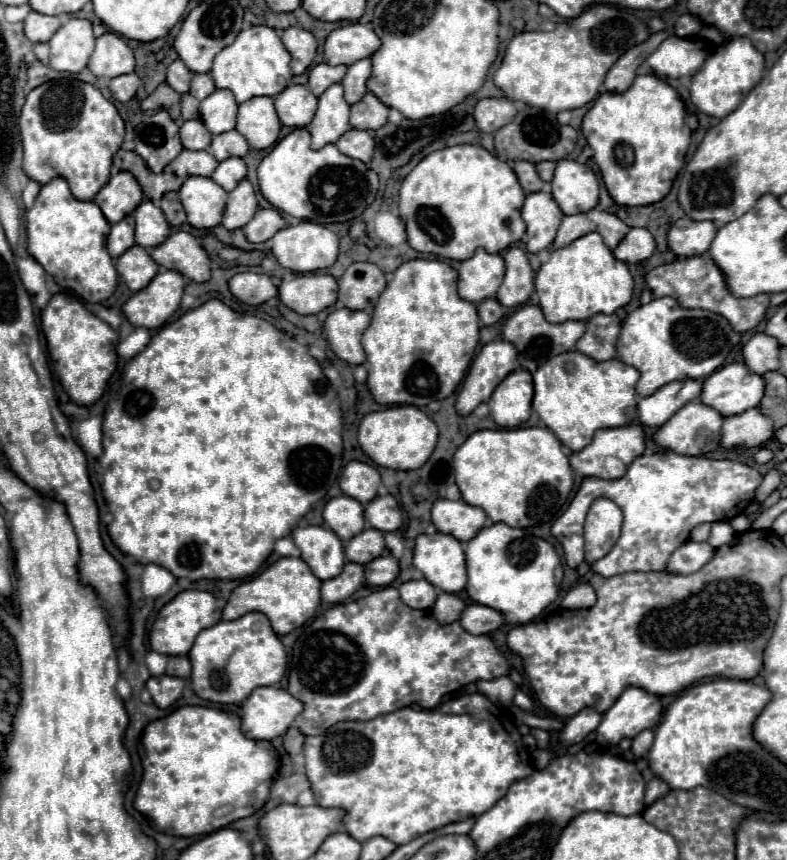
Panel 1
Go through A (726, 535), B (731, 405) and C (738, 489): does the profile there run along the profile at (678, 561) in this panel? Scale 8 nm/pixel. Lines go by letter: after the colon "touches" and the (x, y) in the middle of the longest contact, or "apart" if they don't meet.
A: touches (710, 545)
B: apart
C: touches (672, 553)

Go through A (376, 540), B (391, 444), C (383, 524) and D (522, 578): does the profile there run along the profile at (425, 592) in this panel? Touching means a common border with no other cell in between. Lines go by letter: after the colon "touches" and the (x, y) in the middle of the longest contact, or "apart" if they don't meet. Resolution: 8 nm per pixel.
A: apart
B: apart
C: apart
D: apart

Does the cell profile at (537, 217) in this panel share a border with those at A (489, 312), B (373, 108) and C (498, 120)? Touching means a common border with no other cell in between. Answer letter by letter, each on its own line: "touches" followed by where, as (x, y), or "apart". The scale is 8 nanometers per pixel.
A: apart
B: apart
C: apart

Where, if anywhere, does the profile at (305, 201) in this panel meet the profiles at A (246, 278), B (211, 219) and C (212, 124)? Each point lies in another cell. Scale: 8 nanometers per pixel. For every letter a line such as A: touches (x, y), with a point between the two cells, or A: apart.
A: apart
B: apart
C: apart

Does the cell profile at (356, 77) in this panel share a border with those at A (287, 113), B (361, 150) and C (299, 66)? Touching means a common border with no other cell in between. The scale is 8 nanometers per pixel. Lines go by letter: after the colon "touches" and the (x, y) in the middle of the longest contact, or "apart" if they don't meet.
A: apart
B: apart
C: apart

